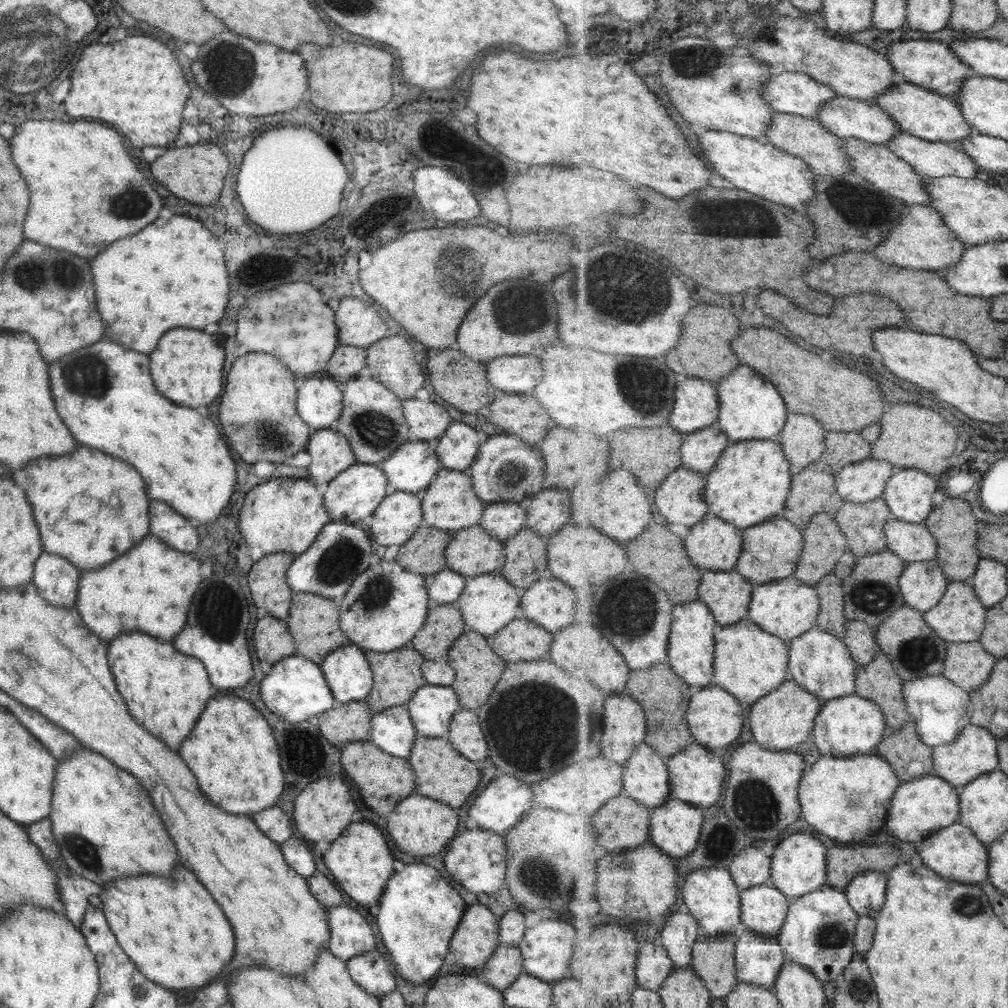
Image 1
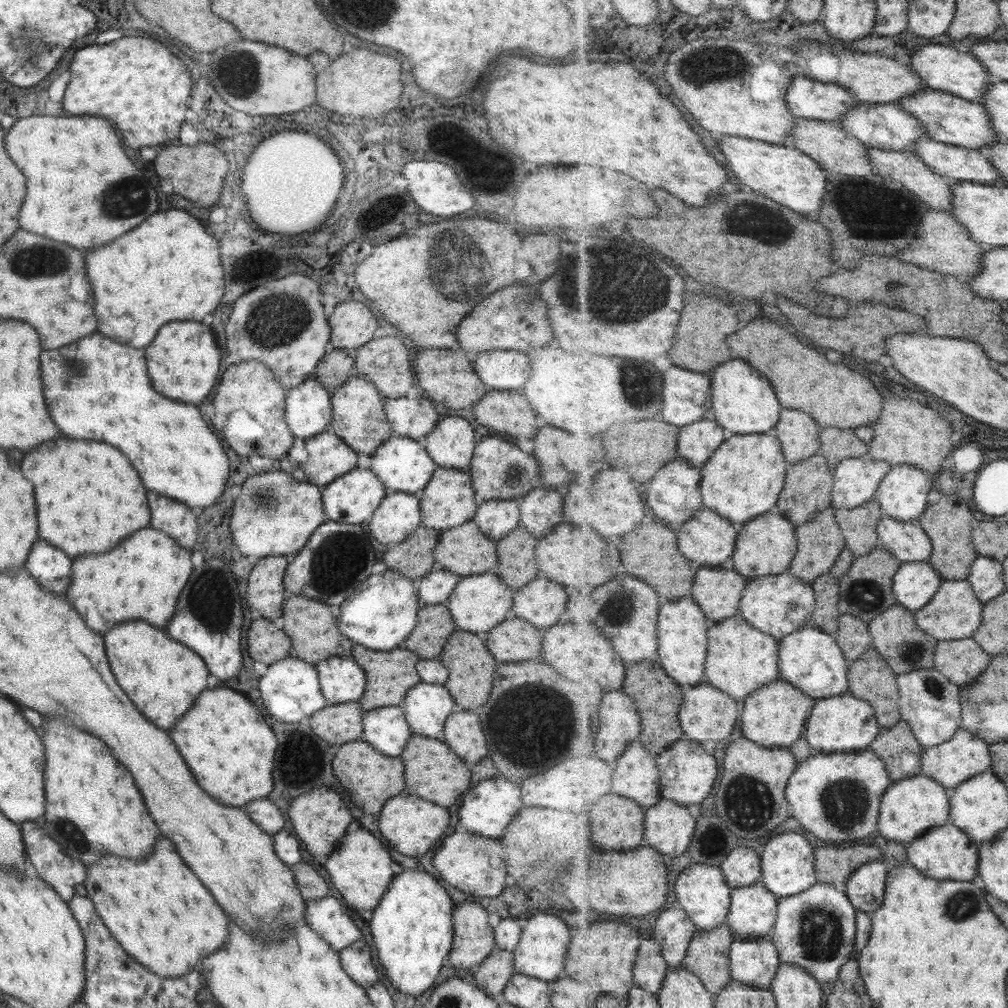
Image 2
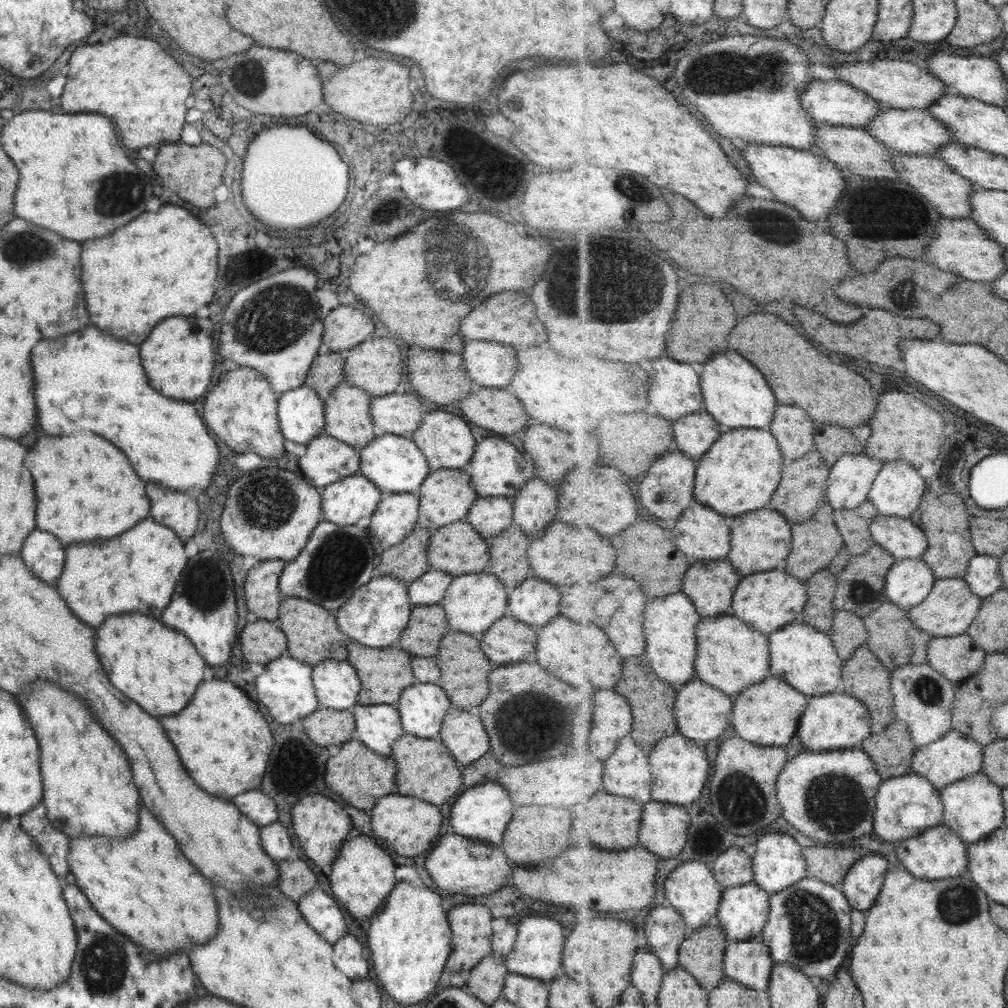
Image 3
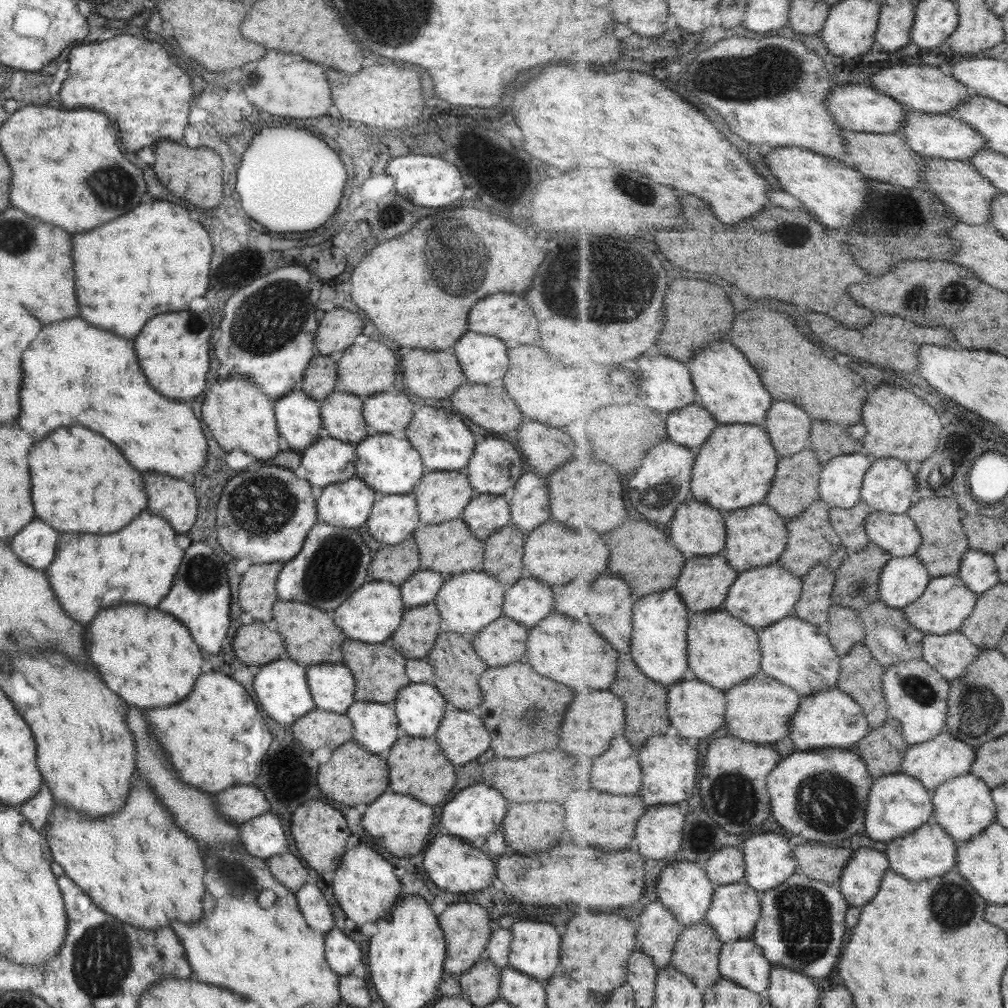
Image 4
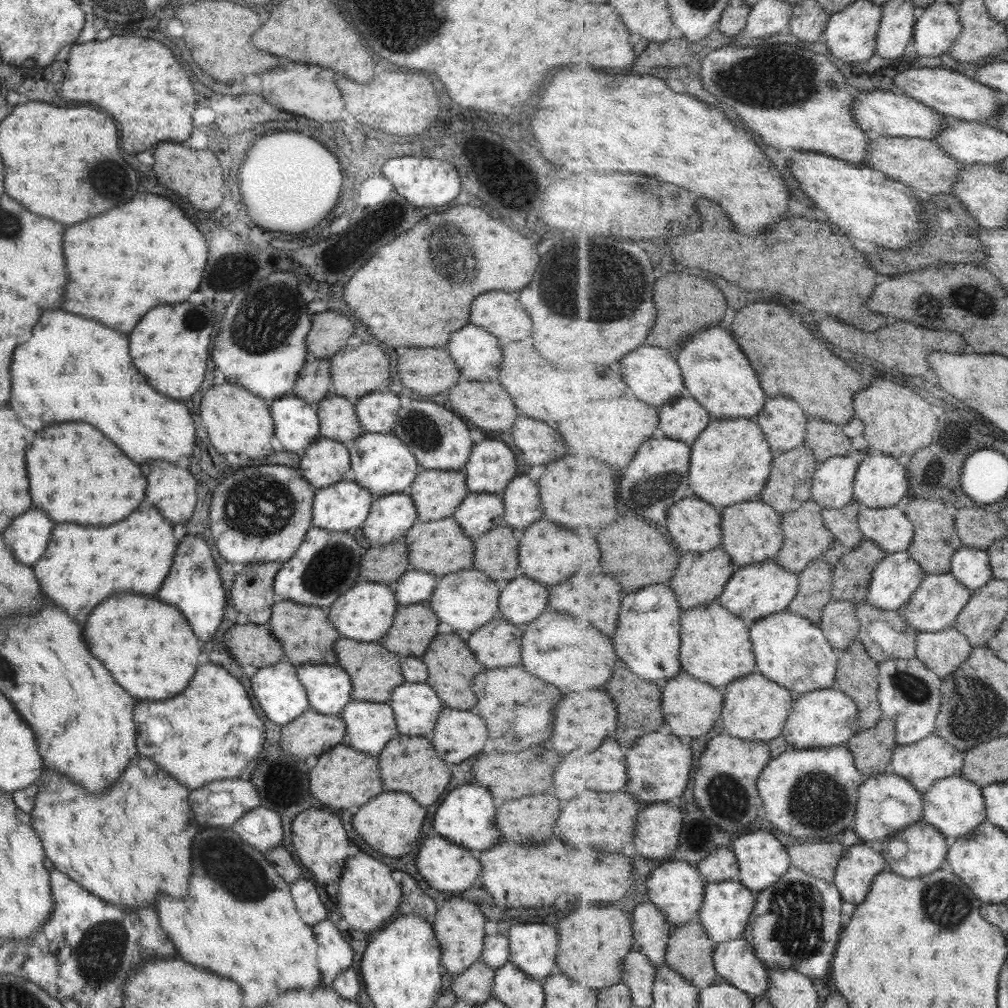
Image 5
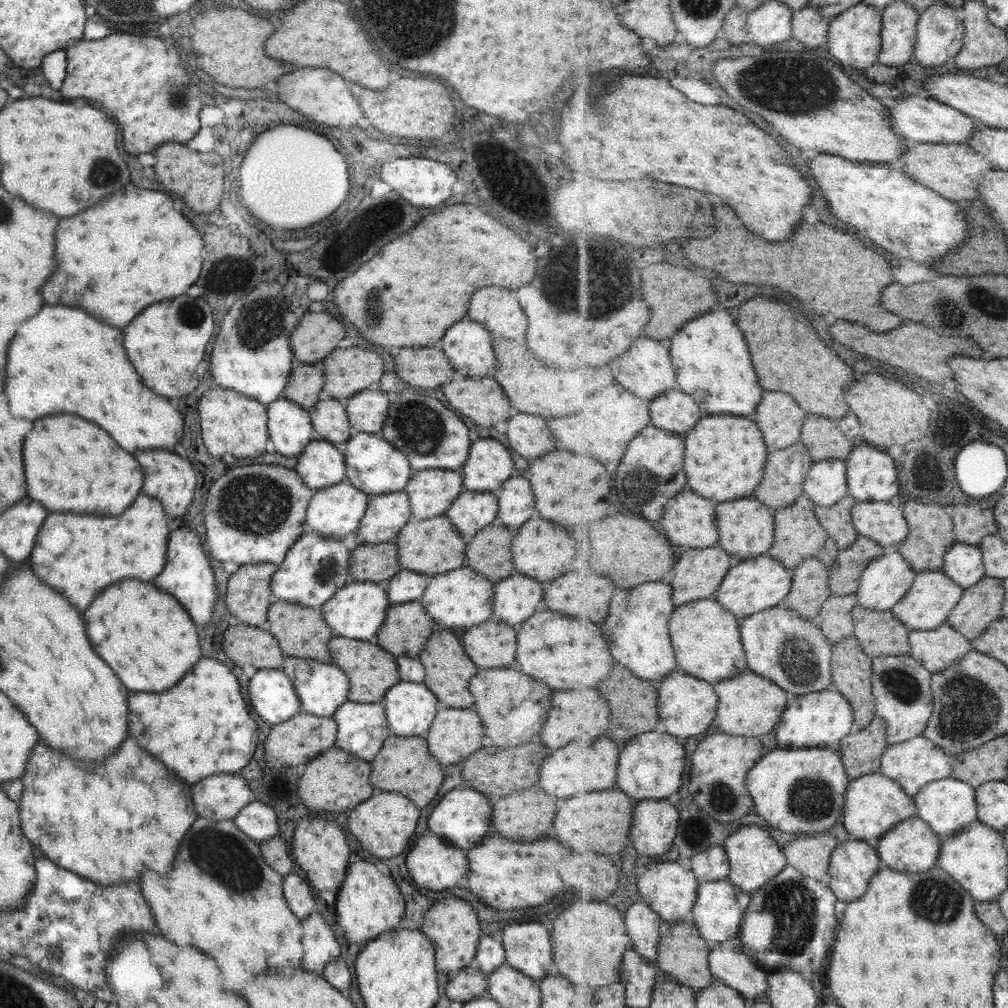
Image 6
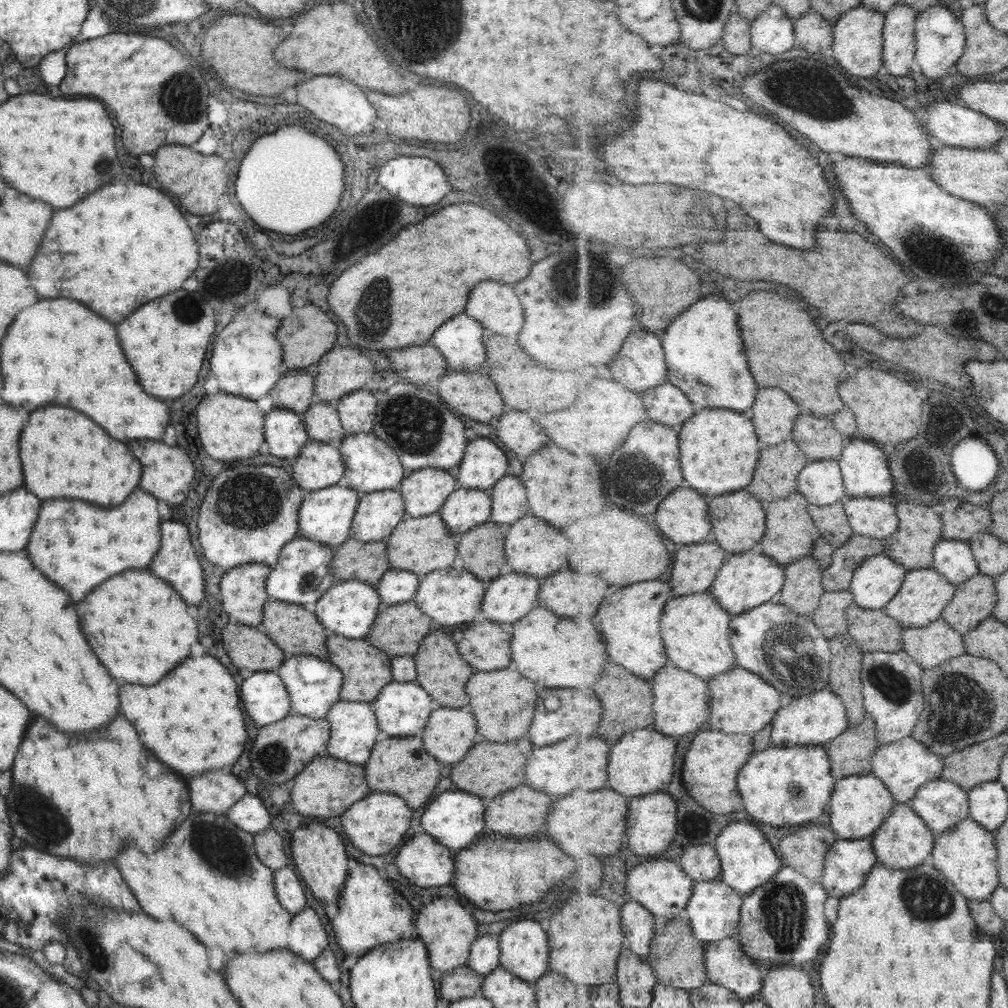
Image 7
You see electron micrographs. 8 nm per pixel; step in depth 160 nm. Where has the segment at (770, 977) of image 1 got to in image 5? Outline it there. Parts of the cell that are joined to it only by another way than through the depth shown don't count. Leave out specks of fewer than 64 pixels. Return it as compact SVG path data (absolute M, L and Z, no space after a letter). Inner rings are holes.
M727 942L718 943L714 955L716 971L722 981L744 989L753 998L762 996L770 983L770 976L767 976L767 970L756 953L751 942L745 944ZM729 946L737 946L737 948L729 948Z

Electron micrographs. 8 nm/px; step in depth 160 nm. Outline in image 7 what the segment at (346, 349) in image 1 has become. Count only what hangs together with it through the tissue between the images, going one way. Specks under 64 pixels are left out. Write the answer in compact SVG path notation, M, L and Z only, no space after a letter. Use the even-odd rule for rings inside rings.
M282 376L268 392L273 408L290 410L302 418L311 405L313 382L311 376Z

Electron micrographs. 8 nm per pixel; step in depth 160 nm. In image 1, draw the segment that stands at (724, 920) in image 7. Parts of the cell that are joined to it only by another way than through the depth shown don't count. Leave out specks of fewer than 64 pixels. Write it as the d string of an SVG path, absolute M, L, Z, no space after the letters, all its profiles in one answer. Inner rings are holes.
M771 884L742 890L743 929L777 938L784 931L791 901Z

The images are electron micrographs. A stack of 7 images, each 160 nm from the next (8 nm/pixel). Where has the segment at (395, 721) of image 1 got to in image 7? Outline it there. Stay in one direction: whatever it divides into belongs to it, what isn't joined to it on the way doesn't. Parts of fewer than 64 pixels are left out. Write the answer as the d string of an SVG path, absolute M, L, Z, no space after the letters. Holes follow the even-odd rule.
M337 701L327 711L326 721L329 723L329 738L326 744L326 754L331 758L343 760L349 764L363 764L369 756L369 750L376 743L375 736L379 734L376 718L370 703L357 701Z

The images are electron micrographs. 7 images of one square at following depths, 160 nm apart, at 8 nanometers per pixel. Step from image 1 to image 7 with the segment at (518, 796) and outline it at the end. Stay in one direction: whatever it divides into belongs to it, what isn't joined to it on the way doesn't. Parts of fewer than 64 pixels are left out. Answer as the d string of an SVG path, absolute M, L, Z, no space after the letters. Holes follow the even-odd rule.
M443 792L421 814L421 828L437 844L445 846L451 852L461 850L475 838L475 834L483 830L483 804L477 796L469 796L465 792Z

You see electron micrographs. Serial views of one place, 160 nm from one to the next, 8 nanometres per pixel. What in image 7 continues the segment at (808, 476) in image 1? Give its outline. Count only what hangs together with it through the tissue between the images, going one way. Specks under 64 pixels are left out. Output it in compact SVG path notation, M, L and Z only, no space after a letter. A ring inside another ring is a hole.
M793 439L767 446L759 457L753 482L745 490L762 502L775 502L799 492L799 475L812 462Z

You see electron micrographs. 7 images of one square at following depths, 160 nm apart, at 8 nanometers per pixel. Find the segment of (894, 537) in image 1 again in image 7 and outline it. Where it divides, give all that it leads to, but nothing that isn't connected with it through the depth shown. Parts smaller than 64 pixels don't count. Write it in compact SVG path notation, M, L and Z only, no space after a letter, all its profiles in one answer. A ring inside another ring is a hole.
M845 496L849 523L855 534L870 536L882 541L895 534L901 526L896 505L887 498L861 498Z

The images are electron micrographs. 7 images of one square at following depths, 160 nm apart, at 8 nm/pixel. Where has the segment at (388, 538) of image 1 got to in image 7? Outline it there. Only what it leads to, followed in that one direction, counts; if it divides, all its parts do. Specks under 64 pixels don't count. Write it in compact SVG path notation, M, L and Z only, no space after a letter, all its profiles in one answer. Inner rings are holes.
M398 490L368 492L359 496L349 537L361 542L385 541L397 523L406 517L403 501Z

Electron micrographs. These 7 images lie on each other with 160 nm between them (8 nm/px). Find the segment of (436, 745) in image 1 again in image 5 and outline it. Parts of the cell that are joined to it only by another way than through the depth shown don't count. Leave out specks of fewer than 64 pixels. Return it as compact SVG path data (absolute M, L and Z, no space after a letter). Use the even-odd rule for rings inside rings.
M395 735L387 744L385 748L381 749L378 754L379 762L379 778L383 782L383 788L389 792L405 792L409 794L417 804L421 804L423 808L433 804L437 800L437 796L445 790L445 784L449 782L449 770L444 760L441 760L436 750L431 748L432 744L427 742L425 738L419 736Z

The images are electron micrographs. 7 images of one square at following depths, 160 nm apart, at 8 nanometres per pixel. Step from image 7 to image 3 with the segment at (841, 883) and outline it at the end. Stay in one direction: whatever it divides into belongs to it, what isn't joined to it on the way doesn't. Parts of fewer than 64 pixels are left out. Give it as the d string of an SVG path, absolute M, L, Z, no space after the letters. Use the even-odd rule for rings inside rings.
M869 854L859 860L845 878L843 893L854 909L868 911L881 895L888 872L891 870L891 858L881 858Z

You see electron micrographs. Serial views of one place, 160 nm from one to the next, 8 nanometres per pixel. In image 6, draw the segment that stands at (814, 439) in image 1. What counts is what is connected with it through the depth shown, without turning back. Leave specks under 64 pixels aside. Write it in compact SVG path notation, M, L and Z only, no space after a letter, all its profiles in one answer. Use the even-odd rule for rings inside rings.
M765 390L765 400L761 400L761 408L757 408L756 412L759 412L759 416L755 418L755 421L757 424L761 424L765 443L770 448L775 446L775 449L797 444L801 440L802 428L809 415L793 400L793 396L789 396L785 392L769 392L769 390Z

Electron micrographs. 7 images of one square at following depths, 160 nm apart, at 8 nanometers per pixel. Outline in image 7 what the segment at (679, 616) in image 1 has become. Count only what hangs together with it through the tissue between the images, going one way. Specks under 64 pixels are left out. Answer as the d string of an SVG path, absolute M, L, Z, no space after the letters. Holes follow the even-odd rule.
M659 580L637 582L605 598L605 604L601 604L597 616L593 618L597 628L601 628L603 636L611 638L609 642L605 642L609 644L611 658L649 682L653 682L655 674L661 668L670 664L664 637L661 634L661 617L664 614L665 605L673 596L672 585L668 582Z

